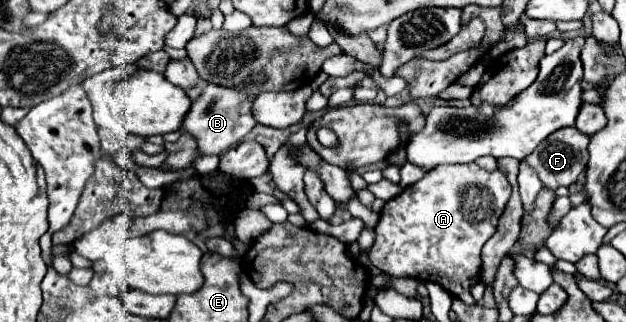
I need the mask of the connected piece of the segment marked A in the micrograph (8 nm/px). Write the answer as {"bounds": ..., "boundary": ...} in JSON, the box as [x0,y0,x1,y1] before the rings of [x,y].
{"bounds":[370,163,512,305],"boundary":[[[476,163],[468,165],[438,165],[428,171],[418,183],[406,187],[398,197],[390,199],[382,213],[380,221],[374,227],[376,241],[370,251],[372,265],[392,277],[414,277],[420,281],[432,281],[448,289],[450,295],[456,295],[466,305],[474,305],[470,289],[478,283],[480,277],[480,251],[484,243],[494,235],[498,217],[504,213],[512,187],[502,171],[484,171]]]}

